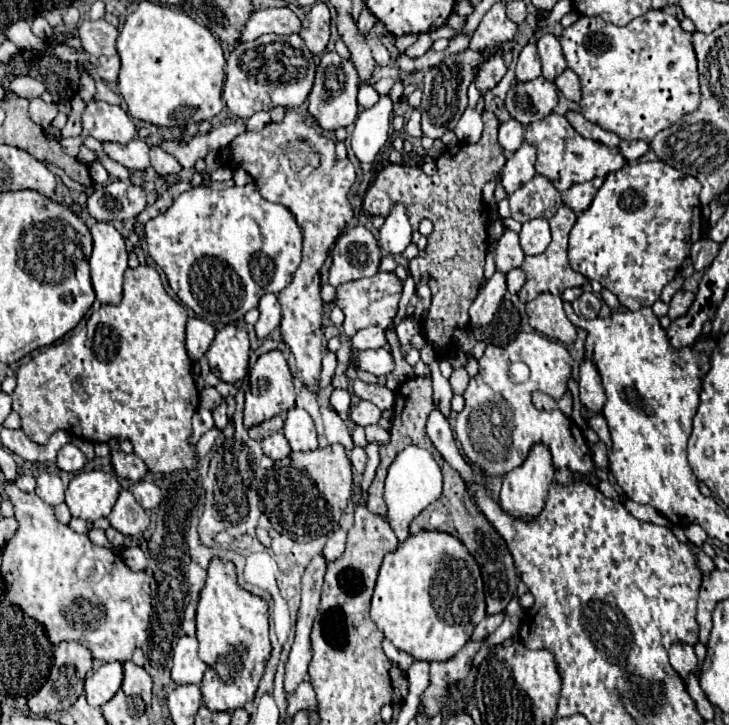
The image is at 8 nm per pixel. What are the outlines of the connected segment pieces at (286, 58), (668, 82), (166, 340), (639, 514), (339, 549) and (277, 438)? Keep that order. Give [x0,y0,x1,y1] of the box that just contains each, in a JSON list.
[[222,34,314,118],[560,10,700,142],[12,268,200,474],[626,500,668,526],[322,528,346,562],[260,432,290,460]]

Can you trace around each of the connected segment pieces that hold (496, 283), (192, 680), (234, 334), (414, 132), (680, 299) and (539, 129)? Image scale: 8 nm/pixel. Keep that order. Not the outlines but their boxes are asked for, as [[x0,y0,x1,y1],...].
[[470,270,506,328],[172,636,208,684],[206,324,248,384],[406,110,422,138],[668,290,696,320],[526,112,626,192]]

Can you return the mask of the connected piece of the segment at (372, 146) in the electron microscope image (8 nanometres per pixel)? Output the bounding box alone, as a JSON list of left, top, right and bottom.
[352,96,392,162]

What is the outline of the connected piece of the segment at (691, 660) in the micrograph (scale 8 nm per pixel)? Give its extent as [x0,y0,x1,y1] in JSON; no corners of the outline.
[670,644,696,680]

